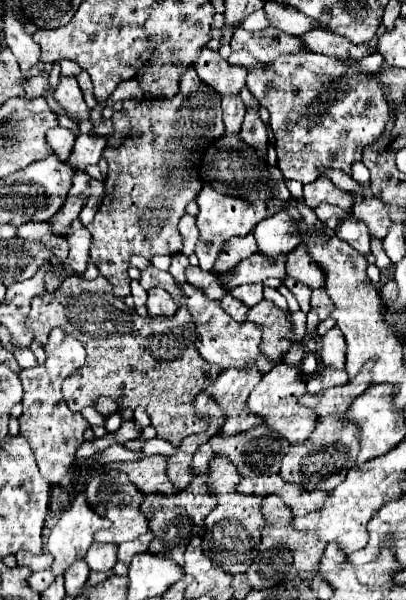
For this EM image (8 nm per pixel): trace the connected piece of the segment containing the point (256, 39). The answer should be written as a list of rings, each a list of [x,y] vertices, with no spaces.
[[[238,27],[232,35],[230,46],[233,51],[248,49],[258,63],[274,63],[280,53],[296,53],[302,49],[302,41],[294,35],[288,35],[278,29],[262,29],[256,33],[248,33]]]

